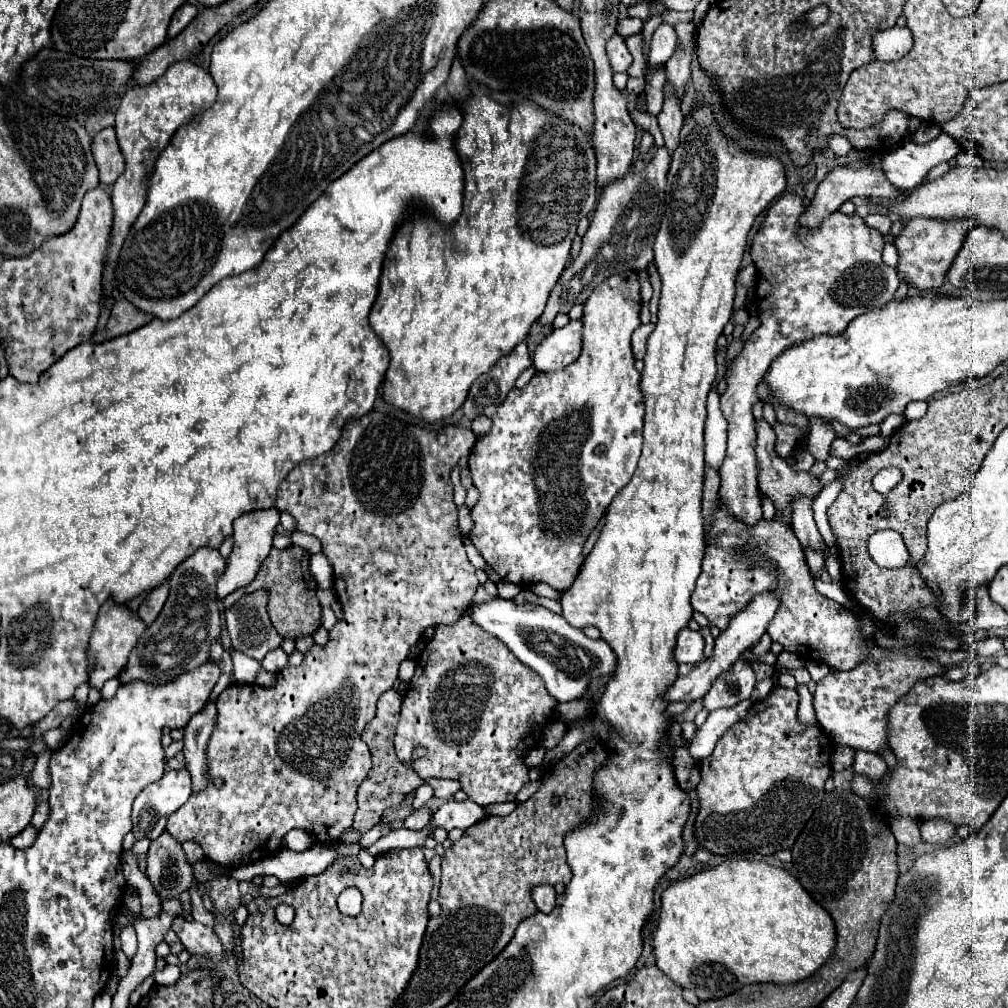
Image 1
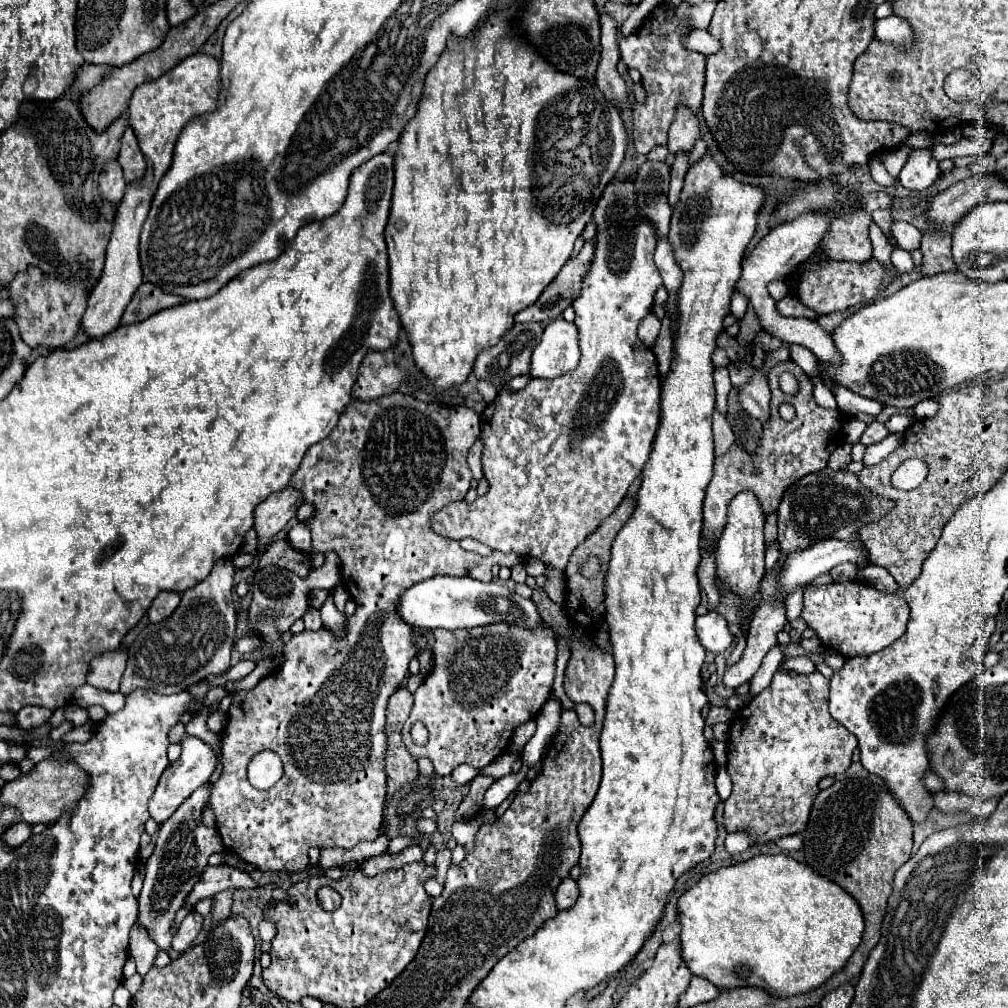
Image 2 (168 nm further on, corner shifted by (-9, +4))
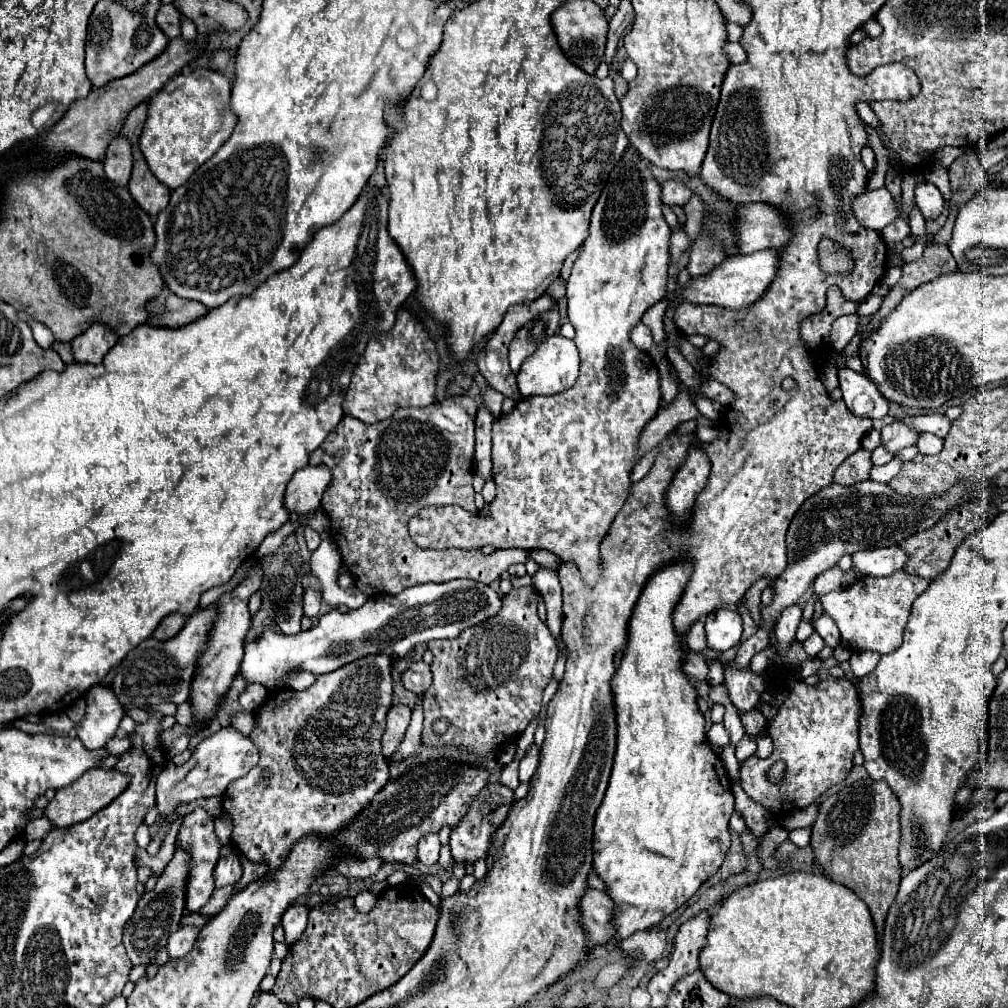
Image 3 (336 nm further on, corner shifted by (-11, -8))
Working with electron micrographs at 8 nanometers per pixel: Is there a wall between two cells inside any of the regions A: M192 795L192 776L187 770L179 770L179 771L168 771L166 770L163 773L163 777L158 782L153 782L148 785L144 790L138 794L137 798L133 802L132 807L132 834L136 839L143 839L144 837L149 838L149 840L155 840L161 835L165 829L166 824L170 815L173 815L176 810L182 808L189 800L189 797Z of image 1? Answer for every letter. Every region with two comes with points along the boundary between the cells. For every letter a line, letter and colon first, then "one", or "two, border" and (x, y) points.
A: one

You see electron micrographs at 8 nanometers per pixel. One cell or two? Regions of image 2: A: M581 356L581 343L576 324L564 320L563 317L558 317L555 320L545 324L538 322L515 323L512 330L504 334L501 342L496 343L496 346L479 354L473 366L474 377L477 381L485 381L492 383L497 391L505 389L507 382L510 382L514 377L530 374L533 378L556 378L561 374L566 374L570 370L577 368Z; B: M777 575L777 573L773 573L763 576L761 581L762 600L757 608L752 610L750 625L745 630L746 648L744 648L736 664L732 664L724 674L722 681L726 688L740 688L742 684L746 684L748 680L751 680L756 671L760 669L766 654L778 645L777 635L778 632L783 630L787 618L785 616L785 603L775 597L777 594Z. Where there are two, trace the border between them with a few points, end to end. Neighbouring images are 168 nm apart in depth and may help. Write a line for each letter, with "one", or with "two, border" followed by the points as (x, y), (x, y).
A: two, border (543, 329), (539, 342), (531, 352), (529, 373)
B: one

